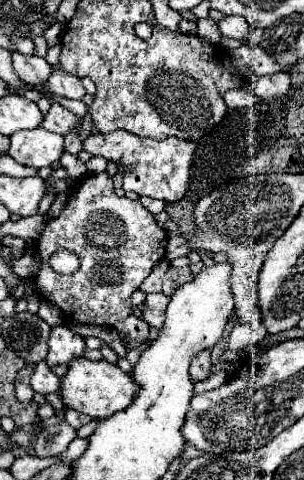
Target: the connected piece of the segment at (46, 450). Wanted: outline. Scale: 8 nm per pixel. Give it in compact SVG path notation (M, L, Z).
M61 421L59 425L47 427L39 433L35 441L35 453L37 457L49 457L49 455L59 455L67 449L67 445L77 437L75 429L67 423Z

